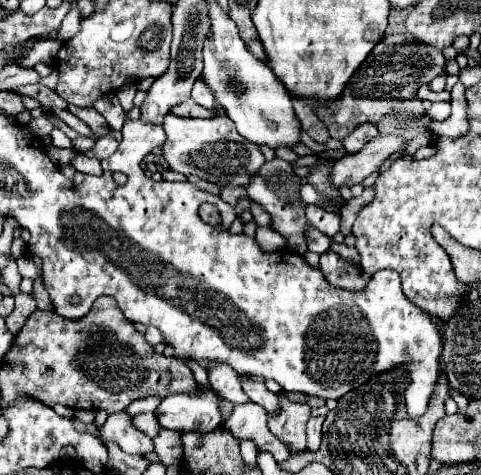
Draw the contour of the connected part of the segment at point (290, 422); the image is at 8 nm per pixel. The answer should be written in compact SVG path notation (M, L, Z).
M282 394L278 398L282 410L278 416L272 416L268 420L268 428L278 440L292 448L292 454L298 454L306 450L306 422L310 418L310 406L290 402Z

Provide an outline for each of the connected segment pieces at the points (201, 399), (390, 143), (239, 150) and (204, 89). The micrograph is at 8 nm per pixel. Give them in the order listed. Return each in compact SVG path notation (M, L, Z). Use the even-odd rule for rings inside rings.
M198 390L196 394L172 394L160 400L154 410L160 428L178 432L212 432L220 426L218 398L212 390Z
M380 134L376 140L368 142L360 152L346 154L330 170L330 180L334 188L360 184L366 176L370 176L384 160L396 154L404 146L404 138L394 134Z
M172 114L164 116L164 132L166 132L166 144L162 146L164 152L164 160L170 164L172 170L184 174L184 176L198 176L206 182L216 184L216 164L218 164L218 176L220 180L228 180L228 182L238 182L234 186L246 186L252 176L258 174L258 170L262 168L262 164L266 162L264 154L260 152L260 148L248 140L244 140L238 132L236 126L232 124L232 120L228 116L214 116L208 120L194 120L194 118L178 118Z
M200 80L194 82L194 88L192 88L192 98L196 104L200 104L202 108L208 108L208 110L214 110L216 108L216 100L212 96L212 92L208 90L208 86Z

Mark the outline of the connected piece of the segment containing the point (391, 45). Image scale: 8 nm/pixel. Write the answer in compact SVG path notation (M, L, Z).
M408 34L384 36L350 78L344 96L332 104L318 106L316 114L328 126L332 138L344 140L354 128L364 122L380 122L384 116L394 116L392 102L416 98L422 84L430 84L432 78L446 74L446 62L448 60L444 58L442 50L418 42Z

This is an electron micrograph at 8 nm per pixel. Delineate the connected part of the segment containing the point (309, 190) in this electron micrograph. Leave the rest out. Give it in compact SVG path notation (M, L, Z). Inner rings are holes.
M304 184L304 186L302 186L302 200L306 200L306 204L316 204L316 206L322 204L320 194L318 194L310 184Z

